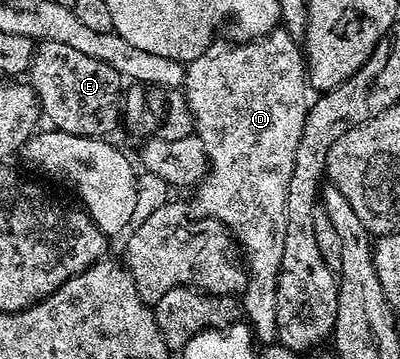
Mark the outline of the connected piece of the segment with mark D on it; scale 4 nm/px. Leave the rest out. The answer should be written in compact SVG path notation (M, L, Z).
M276 27L272 33L264 37L247 39L244 45L219 45L212 44L207 52L202 53L197 59L186 62L186 73L182 83L182 90L187 95L189 111L195 120L194 136L201 139L207 156L207 174L199 182L195 193L195 205L204 217L211 217L219 221L231 234L247 270L247 289L241 294L241 309L245 314L246 324L250 325L254 340L259 343L271 343L277 337L277 299L275 298L275 284L279 278L281 267L281 251L285 251L285 191L289 191L289 175L293 175L293 163L297 159L297 143L301 143L301 127L305 127L305 115L309 108L309 82L307 79L307 67L305 58L296 38L292 37L286 29Z

